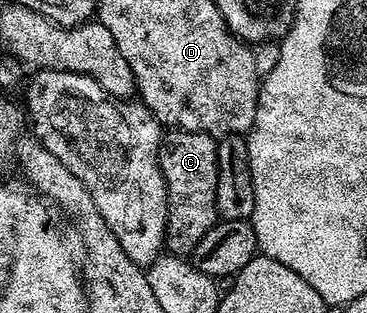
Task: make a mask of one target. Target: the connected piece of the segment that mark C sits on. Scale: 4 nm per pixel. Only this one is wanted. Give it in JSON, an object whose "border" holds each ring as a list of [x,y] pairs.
{"border":[[[172,130],[163,137],[160,146],[160,169],[168,195],[168,229],[164,242],[169,253],[181,258],[192,254],[199,240],[218,223],[217,143],[217,137],[206,132]]]}

